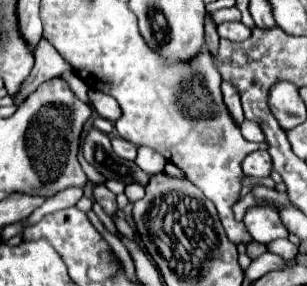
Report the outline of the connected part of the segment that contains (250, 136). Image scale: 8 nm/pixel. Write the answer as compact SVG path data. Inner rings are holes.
M244 121L242 127L240 127L240 131L242 131L244 139L254 141L254 143L264 143L264 133L262 133L262 129L260 129L256 123L252 123L252 121Z

